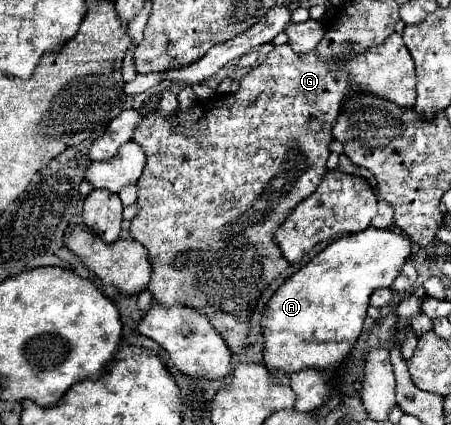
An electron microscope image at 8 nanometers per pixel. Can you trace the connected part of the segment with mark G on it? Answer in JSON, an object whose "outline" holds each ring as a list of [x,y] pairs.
{"outline":[[[391,34],[383,44],[371,46],[365,52],[361,52],[359,46],[349,44],[345,54],[347,54],[345,60],[343,58],[333,58],[333,62],[325,62],[325,60],[319,58],[317,50],[311,50],[309,54],[295,54],[289,44],[273,46],[273,50],[267,54],[265,62],[259,64],[257,68],[251,68],[241,78],[241,88],[235,94],[217,94],[217,96],[207,98],[207,100],[197,100],[189,110],[175,110],[171,116],[163,116],[161,110],[153,110],[135,128],[133,142],[143,146],[143,152],[147,156],[147,166],[145,166],[145,170],[143,170],[139,182],[137,182],[137,188],[139,188],[139,196],[137,196],[139,212],[131,220],[129,232],[131,232],[133,240],[141,242],[149,250],[149,258],[151,258],[151,266],[153,266],[153,276],[151,276],[151,282],[149,282],[149,290],[151,290],[153,298],[157,298],[163,304],[185,302],[187,306],[193,306],[199,312],[207,314],[211,324],[215,326],[215,330],[225,338],[231,352],[241,352],[247,346],[245,334],[249,330],[249,318],[251,318],[253,306],[257,304],[261,292],[289,266],[289,262],[281,256],[281,250],[275,246],[273,236],[275,236],[275,230],[283,224],[283,218],[287,218],[287,214],[303,198],[311,196],[315,192],[315,186],[319,186],[319,182],[323,180],[323,174],[327,172],[327,156],[331,154],[329,144],[333,142],[331,128],[333,128],[333,122],[339,118],[343,102],[347,102],[347,98],[353,92],[369,92],[369,94],[373,94],[377,98],[383,98],[387,102],[395,102],[401,108],[413,108],[415,106],[415,66],[413,66],[413,58],[411,58],[407,46],[403,44],[401,34]]]}

